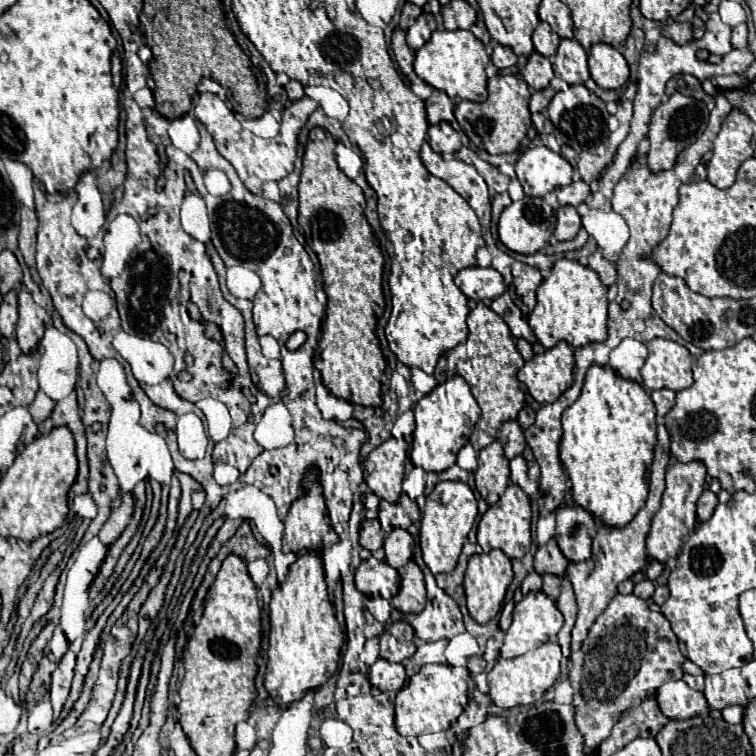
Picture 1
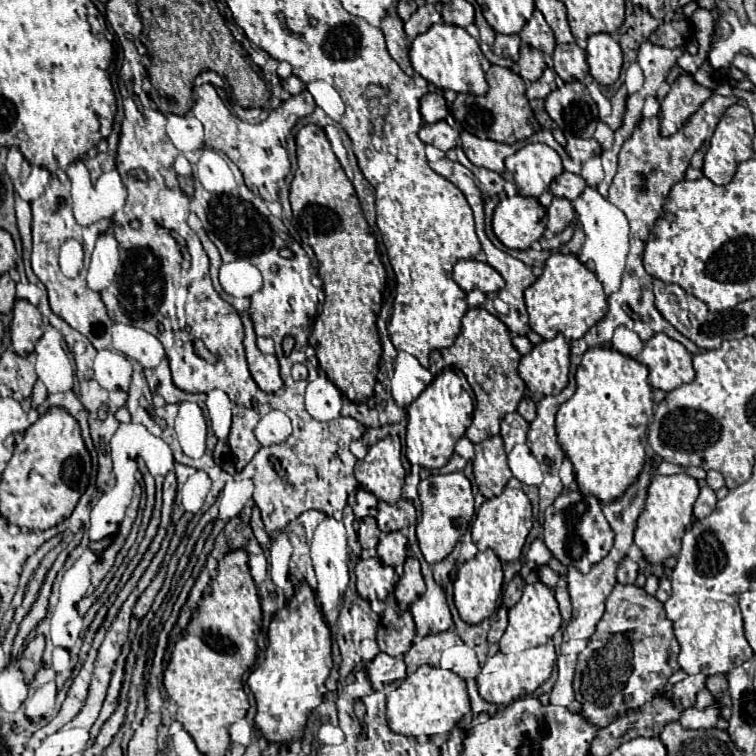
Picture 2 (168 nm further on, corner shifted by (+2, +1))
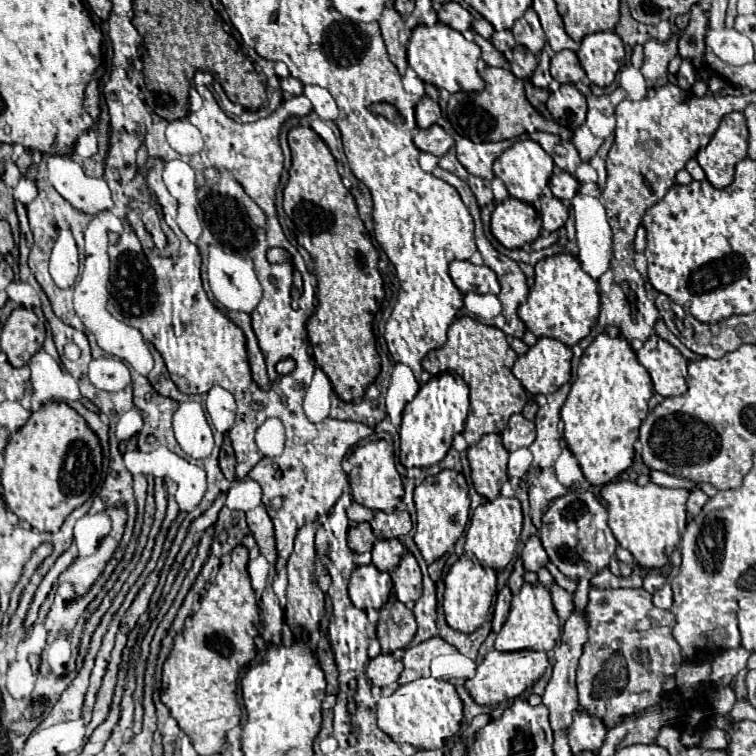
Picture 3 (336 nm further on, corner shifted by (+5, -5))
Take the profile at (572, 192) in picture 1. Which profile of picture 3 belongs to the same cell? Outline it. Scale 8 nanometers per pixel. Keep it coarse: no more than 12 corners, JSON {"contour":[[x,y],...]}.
{"contour":[[554,172],[550,190],[560,200],[572,200],[578,180],[568,172]]}

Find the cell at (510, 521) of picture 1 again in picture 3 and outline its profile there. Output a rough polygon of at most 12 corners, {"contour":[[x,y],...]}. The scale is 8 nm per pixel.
{"contour":[[518,498],[478,506],[464,554],[484,568],[512,560],[522,530]]}

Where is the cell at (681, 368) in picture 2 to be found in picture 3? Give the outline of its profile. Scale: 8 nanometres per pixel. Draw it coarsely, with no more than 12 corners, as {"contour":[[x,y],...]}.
{"contour":[[660,336],[638,350],[662,396],[686,392],[688,360]]}

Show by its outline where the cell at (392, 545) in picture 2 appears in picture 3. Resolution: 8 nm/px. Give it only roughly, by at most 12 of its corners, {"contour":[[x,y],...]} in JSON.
{"contour":[[397,538],[378,540],[372,564],[392,572],[398,568],[404,546]]}

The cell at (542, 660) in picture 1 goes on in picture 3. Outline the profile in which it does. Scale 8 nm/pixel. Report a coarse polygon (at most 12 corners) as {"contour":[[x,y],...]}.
{"contour":[[492,650],[464,686],[496,708],[544,674],[538,650]]}

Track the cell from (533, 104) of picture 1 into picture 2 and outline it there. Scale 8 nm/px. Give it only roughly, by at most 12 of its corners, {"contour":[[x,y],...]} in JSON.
{"contour":[[547,68],[529,84],[529,100],[545,98],[555,90],[555,72]]}

